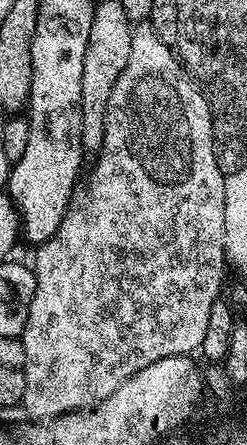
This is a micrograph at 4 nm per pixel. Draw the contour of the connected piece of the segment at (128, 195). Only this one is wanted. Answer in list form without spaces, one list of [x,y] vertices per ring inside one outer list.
[[[143,22],[131,33],[129,62],[121,70],[121,78],[113,82],[113,94],[109,94],[105,114],[103,145],[94,157],[95,165],[87,176],[87,189],[83,197],[76,199],[63,215],[59,229],[44,244],[34,249],[33,283],[35,297],[29,306],[27,321],[21,337],[25,356],[22,369],[25,374],[25,398],[22,411],[27,411],[32,421],[52,420],[66,412],[82,412],[109,398],[133,374],[145,370],[153,362],[170,356],[186,356],[199,350],[208,329],[209,312],[215,300],[220,299],[223,275],[229,272],[225,250],[225,172],[215,157],[215,139],[211,125],[211,108],[203,97],[203,90],[192,87],[189,74],[183,69],[178,57],[158,38],[150,23]]]

